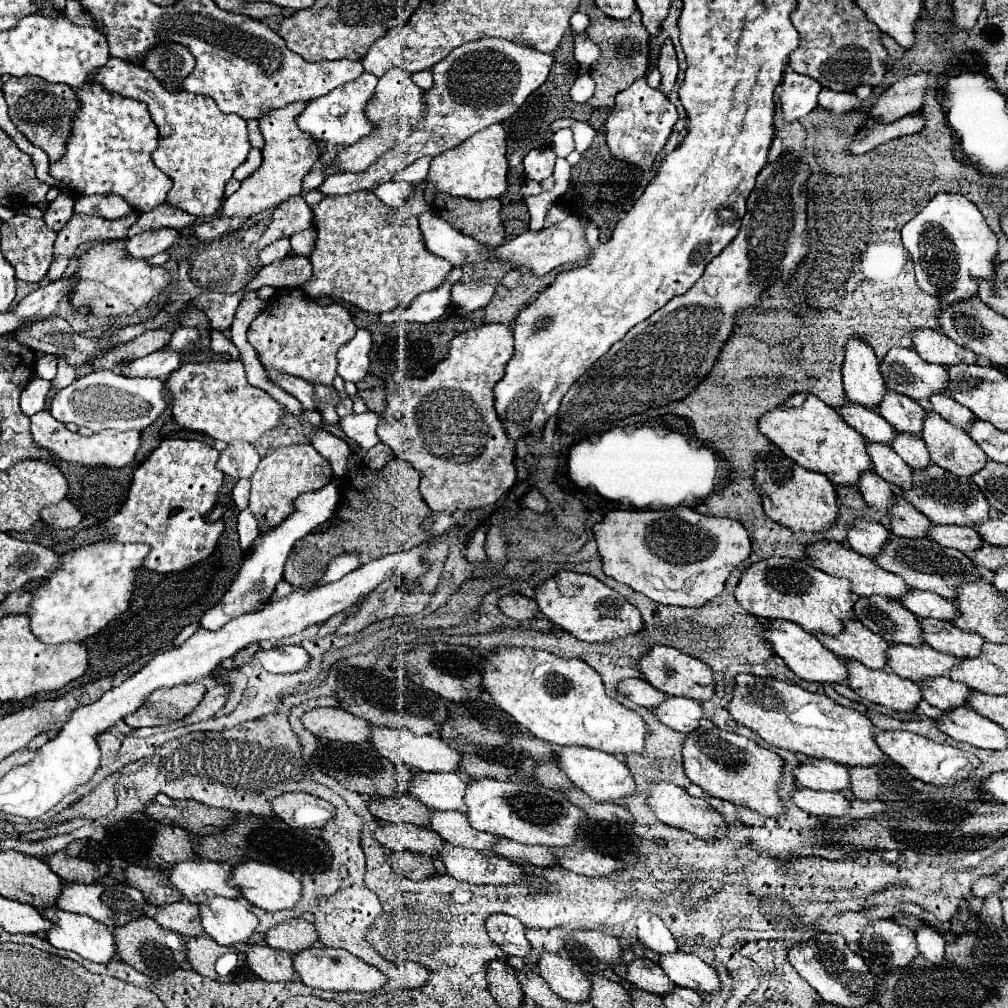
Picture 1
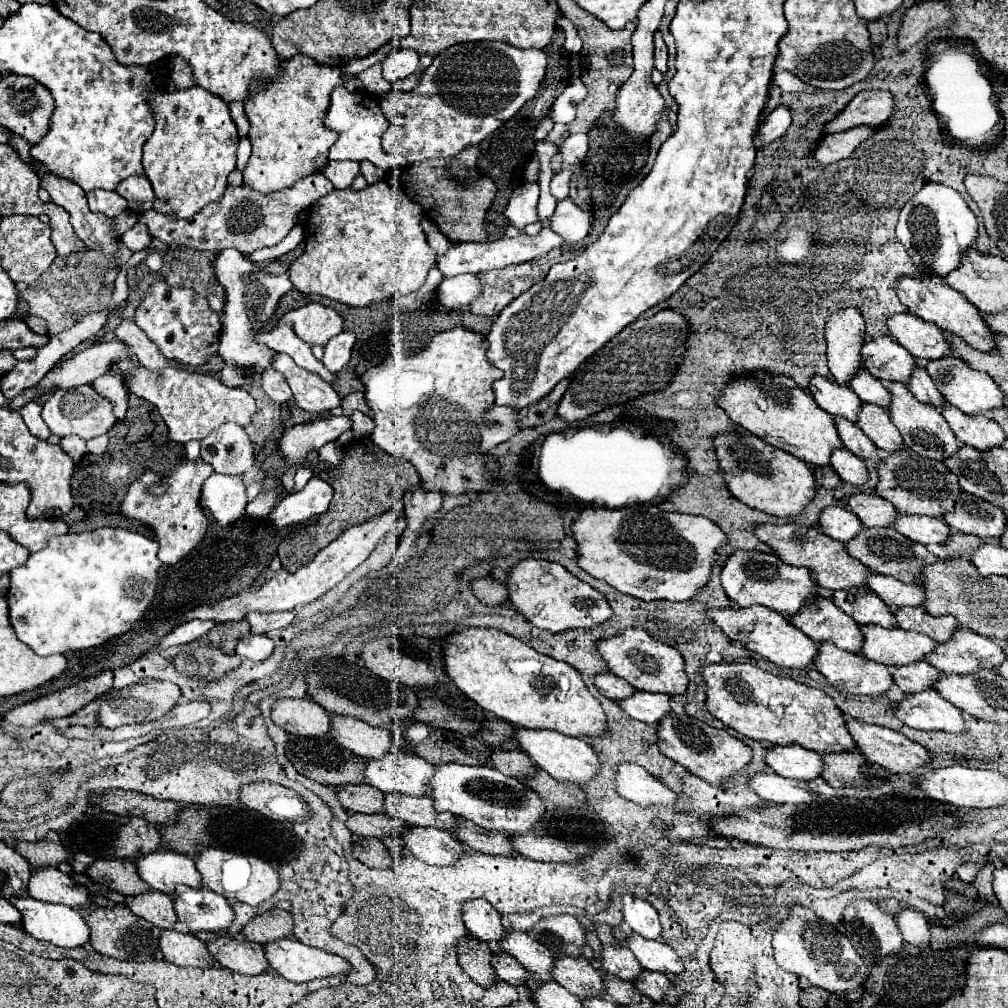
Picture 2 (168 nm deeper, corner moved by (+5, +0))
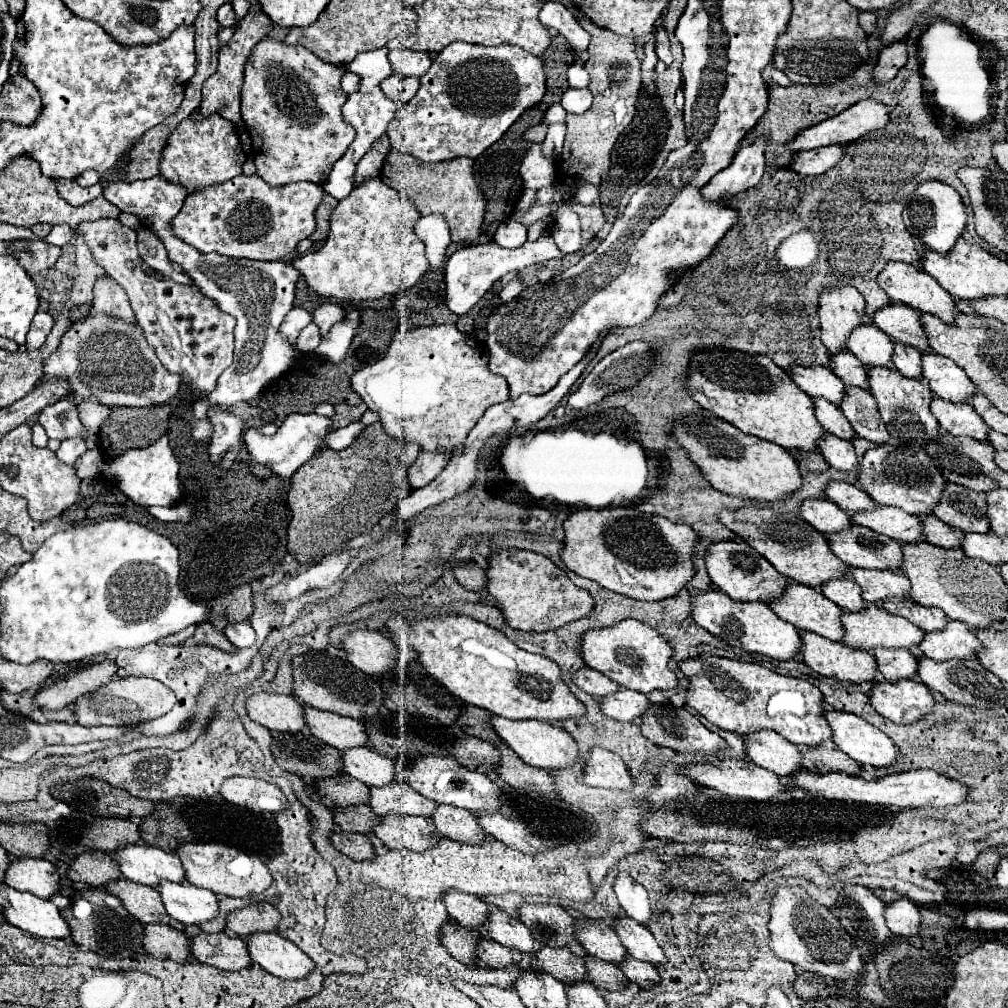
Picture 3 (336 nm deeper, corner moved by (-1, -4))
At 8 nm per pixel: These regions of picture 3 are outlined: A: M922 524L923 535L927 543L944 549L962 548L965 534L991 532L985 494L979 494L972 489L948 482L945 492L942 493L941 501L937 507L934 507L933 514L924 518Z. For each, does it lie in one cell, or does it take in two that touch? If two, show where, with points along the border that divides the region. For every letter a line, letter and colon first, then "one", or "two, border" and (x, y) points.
A: two, border (932, 514), (946, 524), (958, 528), (964, 534)

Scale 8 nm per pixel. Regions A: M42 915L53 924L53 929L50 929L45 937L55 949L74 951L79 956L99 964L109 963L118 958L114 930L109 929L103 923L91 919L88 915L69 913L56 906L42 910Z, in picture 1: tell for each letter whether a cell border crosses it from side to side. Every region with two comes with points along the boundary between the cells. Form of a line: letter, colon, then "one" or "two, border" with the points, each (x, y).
A: one

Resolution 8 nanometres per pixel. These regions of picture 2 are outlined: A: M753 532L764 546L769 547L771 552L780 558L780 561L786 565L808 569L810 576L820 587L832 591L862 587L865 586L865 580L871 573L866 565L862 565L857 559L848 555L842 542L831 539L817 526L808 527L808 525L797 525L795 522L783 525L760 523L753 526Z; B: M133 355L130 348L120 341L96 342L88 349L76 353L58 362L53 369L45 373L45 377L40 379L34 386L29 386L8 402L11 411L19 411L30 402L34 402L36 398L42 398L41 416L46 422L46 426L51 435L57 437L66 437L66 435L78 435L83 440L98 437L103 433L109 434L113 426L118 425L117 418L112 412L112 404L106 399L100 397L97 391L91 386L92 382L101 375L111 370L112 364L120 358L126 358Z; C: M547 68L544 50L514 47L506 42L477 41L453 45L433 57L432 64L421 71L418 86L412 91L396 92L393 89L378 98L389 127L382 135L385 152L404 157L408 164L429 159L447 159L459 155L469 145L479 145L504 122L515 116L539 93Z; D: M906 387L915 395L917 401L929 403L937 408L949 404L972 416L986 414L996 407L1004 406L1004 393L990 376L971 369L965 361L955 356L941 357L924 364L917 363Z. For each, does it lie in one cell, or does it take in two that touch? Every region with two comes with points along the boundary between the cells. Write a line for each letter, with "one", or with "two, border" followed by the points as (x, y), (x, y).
A: one
B: two, border (90, 384), (87, 383), (79, 387), (60, 388), (52, 391), (43, 399)
C: one
D: two, border (924, 364), (927, 375), (947, 403)

